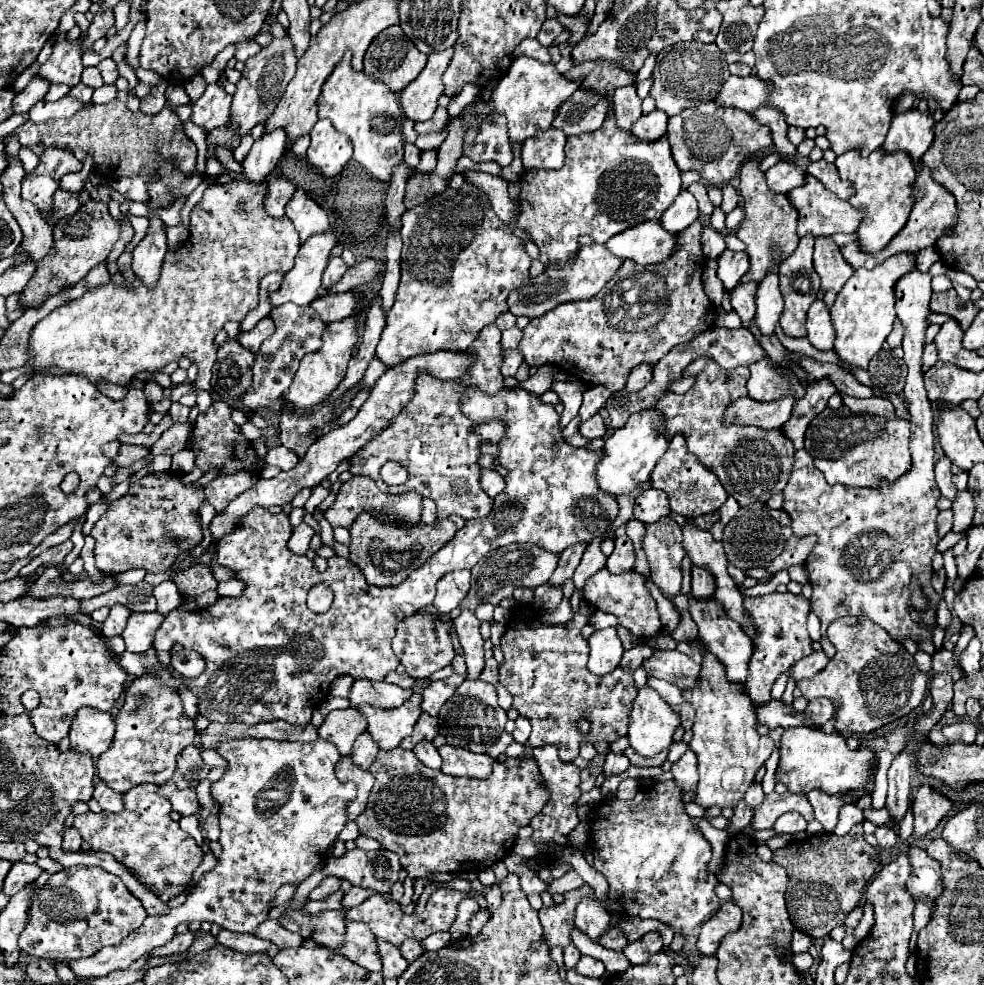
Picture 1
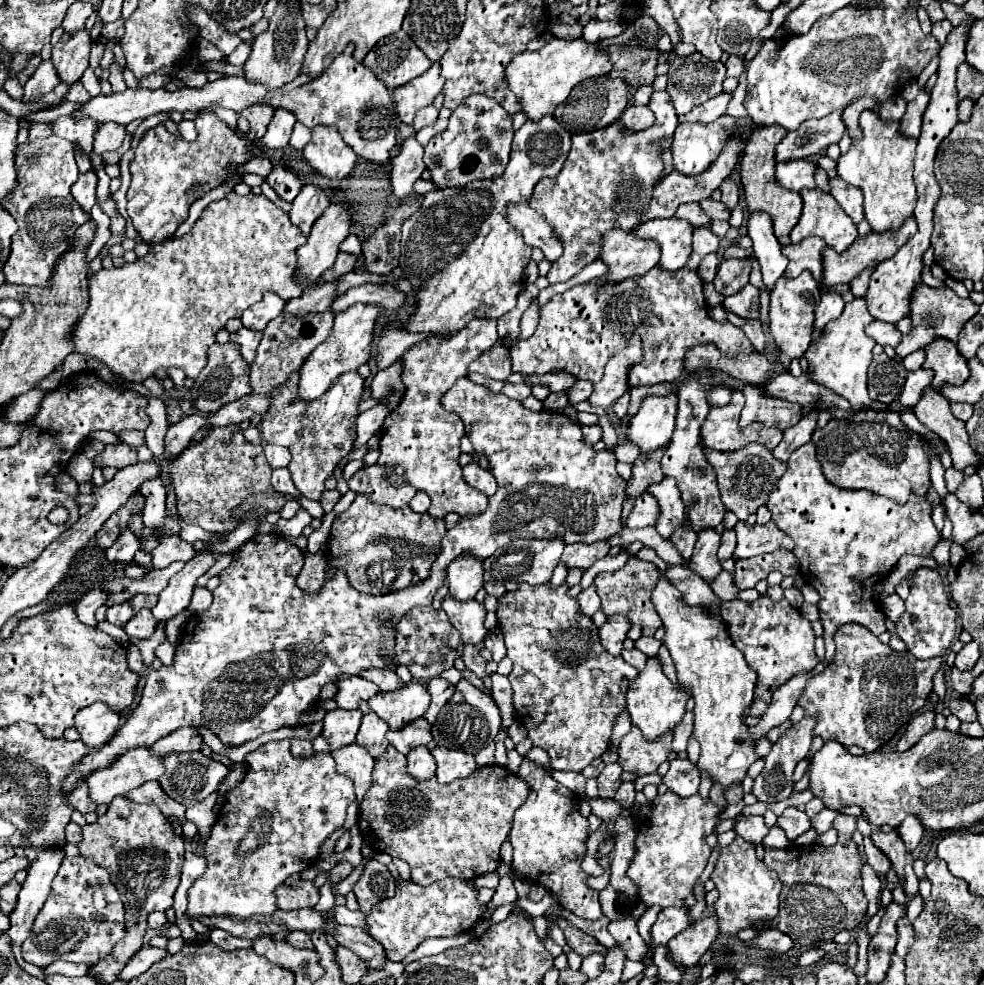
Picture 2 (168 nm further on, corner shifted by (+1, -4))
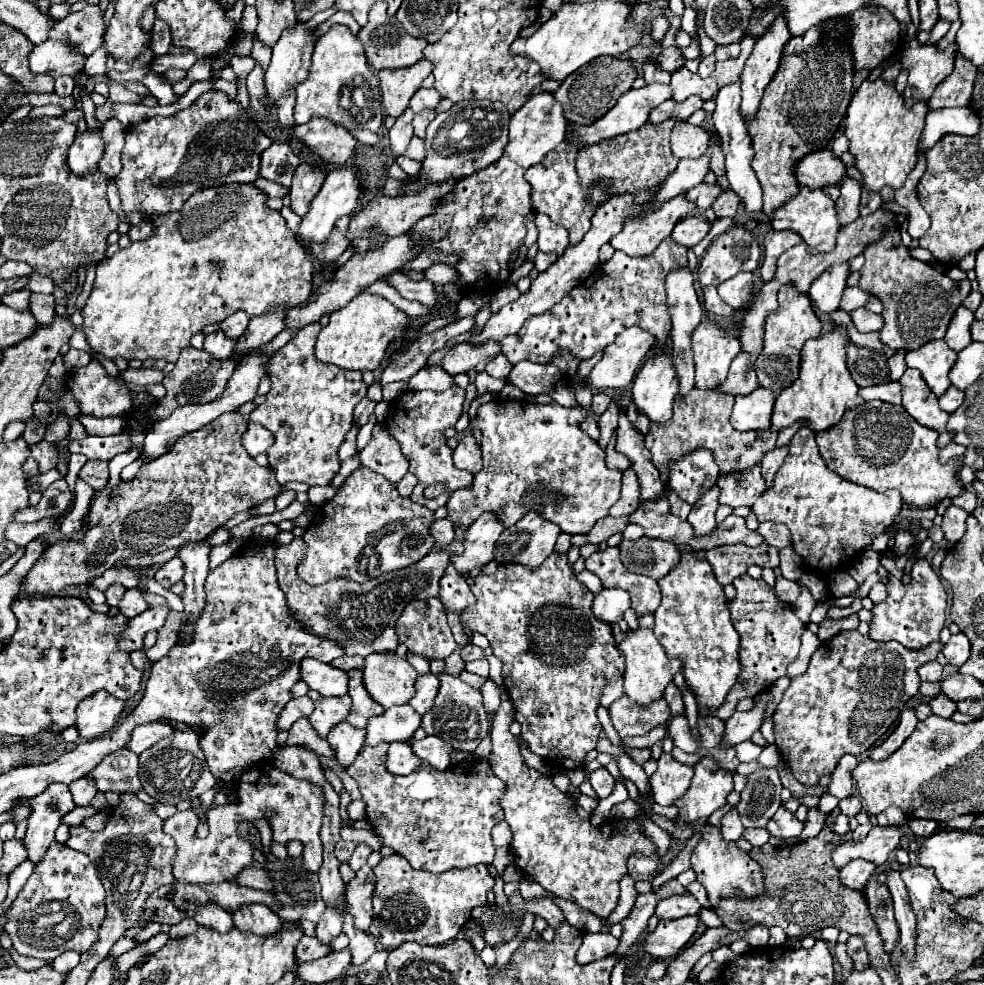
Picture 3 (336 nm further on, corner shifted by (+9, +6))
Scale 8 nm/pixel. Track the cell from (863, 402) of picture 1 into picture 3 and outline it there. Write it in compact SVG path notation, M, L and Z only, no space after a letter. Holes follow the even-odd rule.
M740 352L730 364L730 372L728 372L726 380L722 384L718 384L718 388L714 392L724 392L724 394L738 396L738 394L750 394L752 390L756 390L758 388L756 372L754 370L744 372L744 368L748 366L748 358L750 356L746 352Z

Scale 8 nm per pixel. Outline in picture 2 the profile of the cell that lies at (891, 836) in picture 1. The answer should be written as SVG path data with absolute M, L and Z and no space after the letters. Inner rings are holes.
M864 838L864 854L866 854L866 862L880 874L884 876L890 868L890 860L886 858L886 854L882 854L882 850L878 850L874 846L874 842L870 838Z

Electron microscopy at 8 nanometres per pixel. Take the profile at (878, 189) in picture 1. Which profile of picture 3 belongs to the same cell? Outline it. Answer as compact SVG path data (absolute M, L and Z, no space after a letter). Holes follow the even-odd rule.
M882 78L864 80L856 90L846 114L846 136L850 140L850 154L856 158L856 168L864 174L864 186L868 190L880 192L882 186L892 186L894 190L904 186L906 176L918 160L916 146L926 118L920 114L928 114L926 102L906 108L904 96L896 90L894 82Z

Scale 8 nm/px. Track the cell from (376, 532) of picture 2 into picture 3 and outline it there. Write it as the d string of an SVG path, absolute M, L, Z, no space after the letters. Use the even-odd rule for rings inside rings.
M358 468L346 478L346 482L340 486L338 494L330 502L316 508L310 526L302 536L302 540L306 542L306 554L298 564L298 576L308 584L324 584L334 578L366 582L384 572L406 568L424 558L426 552L430 552L430 548L434 546L434 538L430 534L432 522L432 510L412 502L410 498L400 496L396 486L390 484L390 480L386 480L384 476Z

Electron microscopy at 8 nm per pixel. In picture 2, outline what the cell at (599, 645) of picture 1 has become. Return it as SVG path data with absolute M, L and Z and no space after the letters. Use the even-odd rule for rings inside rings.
M610 616L608 622L600 628L600 644L608 654L618 656L622 652L622 642L626 640L628 628L630 622L624 616Z

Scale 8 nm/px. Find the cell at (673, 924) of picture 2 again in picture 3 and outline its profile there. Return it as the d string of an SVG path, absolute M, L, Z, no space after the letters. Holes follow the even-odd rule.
M686 892L680 896L670 896L658 902L656 906L656 916L660 916L660 920L674 920L680 916L690 916L690 914L698 914L700 904L698 900Z

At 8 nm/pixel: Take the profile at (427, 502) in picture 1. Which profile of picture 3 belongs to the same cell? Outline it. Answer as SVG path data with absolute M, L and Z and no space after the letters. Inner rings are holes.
M406 472L406 476L396 484L396 488L398 488L398 492L402 496L410 496L412 490L414 490L414 486L416 486L416 476L412 472Z

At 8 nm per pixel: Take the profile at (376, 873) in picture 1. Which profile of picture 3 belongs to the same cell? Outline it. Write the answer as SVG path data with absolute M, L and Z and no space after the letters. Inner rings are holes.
M362 866L350 884L346 884L346 904L348 912L354 918L354 926L362 932L368 932L372 924L372 902L370 896L374 892L376 876L370 866Z

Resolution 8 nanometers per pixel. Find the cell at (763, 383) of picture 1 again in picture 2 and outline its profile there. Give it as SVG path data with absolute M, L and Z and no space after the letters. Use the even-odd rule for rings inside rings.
M746 384L742 394L746 396L746 406L740 416L742 428L750 422L764 422L766 426L778 426L780 430L786 430L800 420L798 410L802 408L798 404L790 404L782 398L766 398L766 394L762 394L762 386Z

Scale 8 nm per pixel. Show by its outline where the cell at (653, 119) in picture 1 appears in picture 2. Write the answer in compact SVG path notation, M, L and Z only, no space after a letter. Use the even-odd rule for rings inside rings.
M630 104L622 112L620 120L624 122L624 126L630 132L640 132L640 130L646 130L646 128L650 128L654 124L654 114L652 114L652 110L648 106L634 106L634 104Z

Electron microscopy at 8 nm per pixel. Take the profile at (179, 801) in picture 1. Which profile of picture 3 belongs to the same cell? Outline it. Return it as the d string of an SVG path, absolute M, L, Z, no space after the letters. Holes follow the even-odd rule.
M126 748L108 754L86 778L96 782L100 792L136 792L142 790L138 780L138 756Z

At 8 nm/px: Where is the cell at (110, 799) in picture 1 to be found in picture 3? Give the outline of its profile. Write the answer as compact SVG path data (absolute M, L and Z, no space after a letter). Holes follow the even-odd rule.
M50 784L42 794L32 798L32 814L28 818L24 846L34 864L42 860L44 852L54 842L58 824L70 810L74 810L74 802L66 784Z

